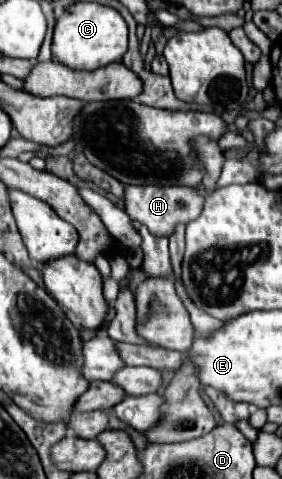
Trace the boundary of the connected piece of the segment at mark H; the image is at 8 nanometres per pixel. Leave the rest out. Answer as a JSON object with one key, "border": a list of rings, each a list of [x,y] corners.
{"border":[[[126,186],[124,188],[124,210],[126,214],[148,226],[156,236],[170,236],[178,222],[190,222],[200,216],[204,198],[198,190],[188,186]]]}

